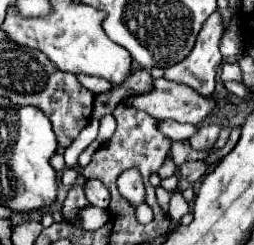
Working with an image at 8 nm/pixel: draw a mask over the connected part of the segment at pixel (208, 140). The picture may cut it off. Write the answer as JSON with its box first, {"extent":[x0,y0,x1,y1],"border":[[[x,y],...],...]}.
{"extent":[190,125,220,151],"border":[[[204,125],[204,127],[200,127],[200,129],[190,137],[192,149],[198,149],[198,151],[210,149],[210,147],[216,143],[218,133],[220,133],[220,127],[218,127],[218,125]]]}

